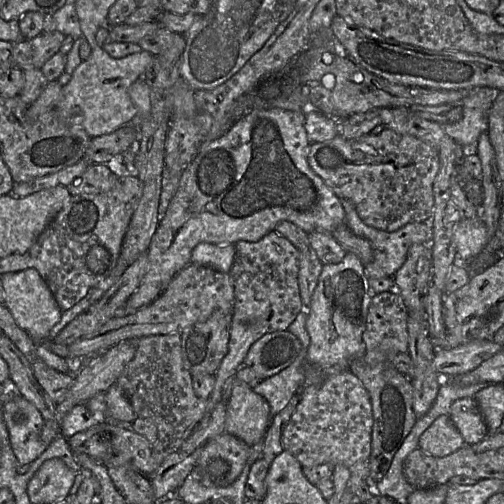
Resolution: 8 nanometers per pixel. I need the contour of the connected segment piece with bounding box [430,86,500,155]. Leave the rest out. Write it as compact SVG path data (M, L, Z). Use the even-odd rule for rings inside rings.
M488 86L465 89L468 89L468 91L466 92L466 96L462 99L452 102L457 105L451 110L456 110L458 112L458 121L451 121L445 123L438 122L436 120L430 121L440 124L446 135L448 135L450 138L454 139L457 143L462 145L464 149L464 155L471 155L476 154L476 145L480 135L487 132L488 121L487 116L484 113L487 113L487 111L491 107L500 89Z

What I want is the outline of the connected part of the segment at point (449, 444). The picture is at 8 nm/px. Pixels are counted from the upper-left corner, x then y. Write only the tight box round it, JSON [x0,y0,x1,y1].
[418,415,468,457]

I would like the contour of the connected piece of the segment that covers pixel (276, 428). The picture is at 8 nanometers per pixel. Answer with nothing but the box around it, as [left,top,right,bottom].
[263,394,298,465]

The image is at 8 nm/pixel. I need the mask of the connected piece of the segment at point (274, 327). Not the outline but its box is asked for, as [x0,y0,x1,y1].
[207,231,305,412]

